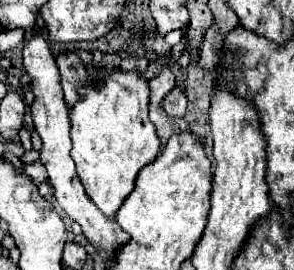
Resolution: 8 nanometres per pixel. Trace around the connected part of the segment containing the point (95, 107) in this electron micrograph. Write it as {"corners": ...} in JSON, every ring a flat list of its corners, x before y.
{"corners":[[113,70,105,76,103,88,95,90,89,78,89,86,81,88,79,94,81,94,81,100,71,110,71,140,73,140,71,158,75,160,79,180,85,186,85,192,91,198,91,202,107,218,115,218,123,200,131,194,139,170,147,166,159,154,159,148,161,148,161,142,155,134,155,126,149,120,149,86,139,72]]}

